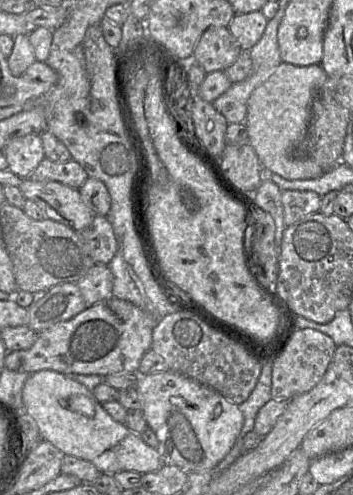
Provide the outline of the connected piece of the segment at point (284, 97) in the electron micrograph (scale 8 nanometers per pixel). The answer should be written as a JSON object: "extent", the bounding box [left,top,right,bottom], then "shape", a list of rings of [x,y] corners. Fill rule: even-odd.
{"extent":[244,62,327,180],"shape":[[[282,62],[273,74],[251,93],[247,102],[247,116],[244,123],[248,130],[248,143],[253,147],[266,172],[278,174],[287,180],[316,179],[326,173],[312,156],[300,152],[301,144],[308,131],[313,99],[327,77],[321,64],[295,66]]]}

